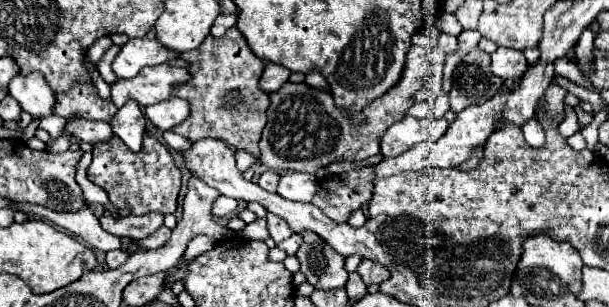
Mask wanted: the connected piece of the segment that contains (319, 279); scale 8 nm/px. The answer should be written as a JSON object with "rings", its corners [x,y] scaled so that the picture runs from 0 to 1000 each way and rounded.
{"rings":[[[498,756],[498,795],[488,814],[488,840],[494,853],[494,886],[517,945],[567,938],[567,840],[557,834],[540,795],[530,795],[524,769]]]}

